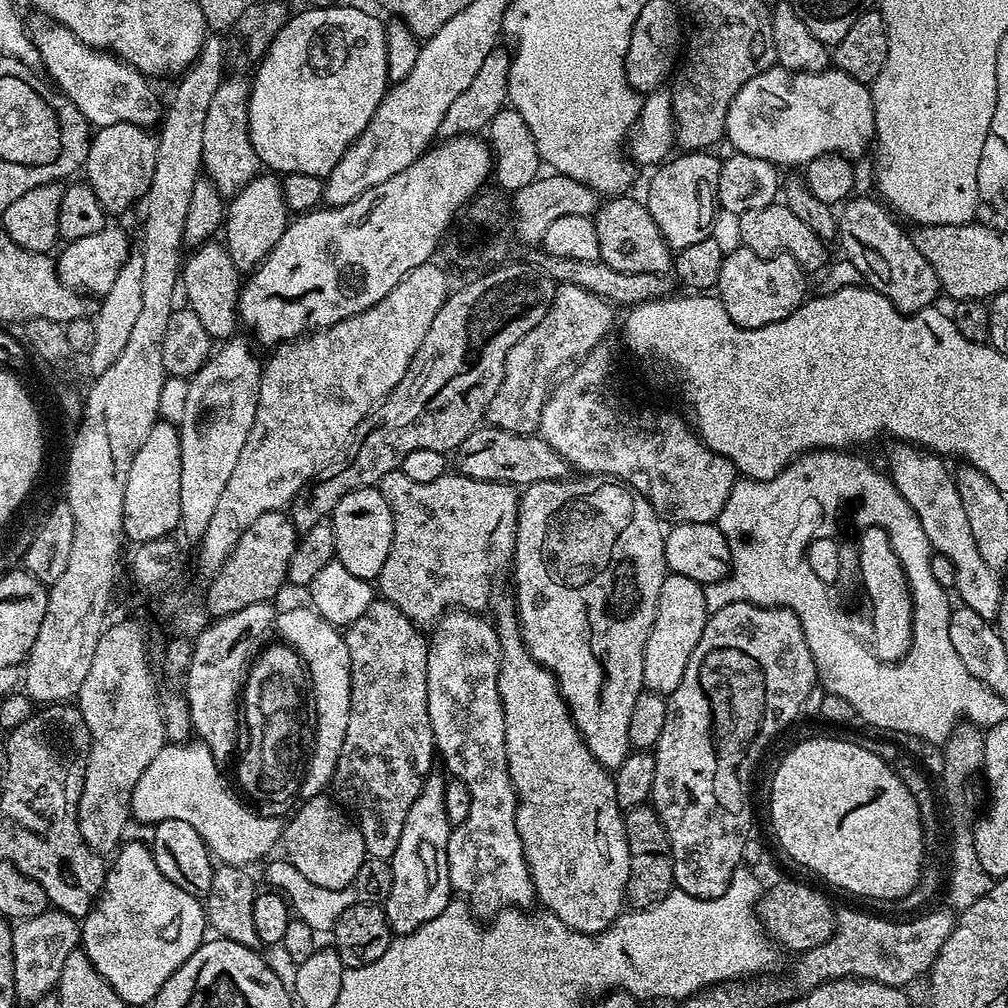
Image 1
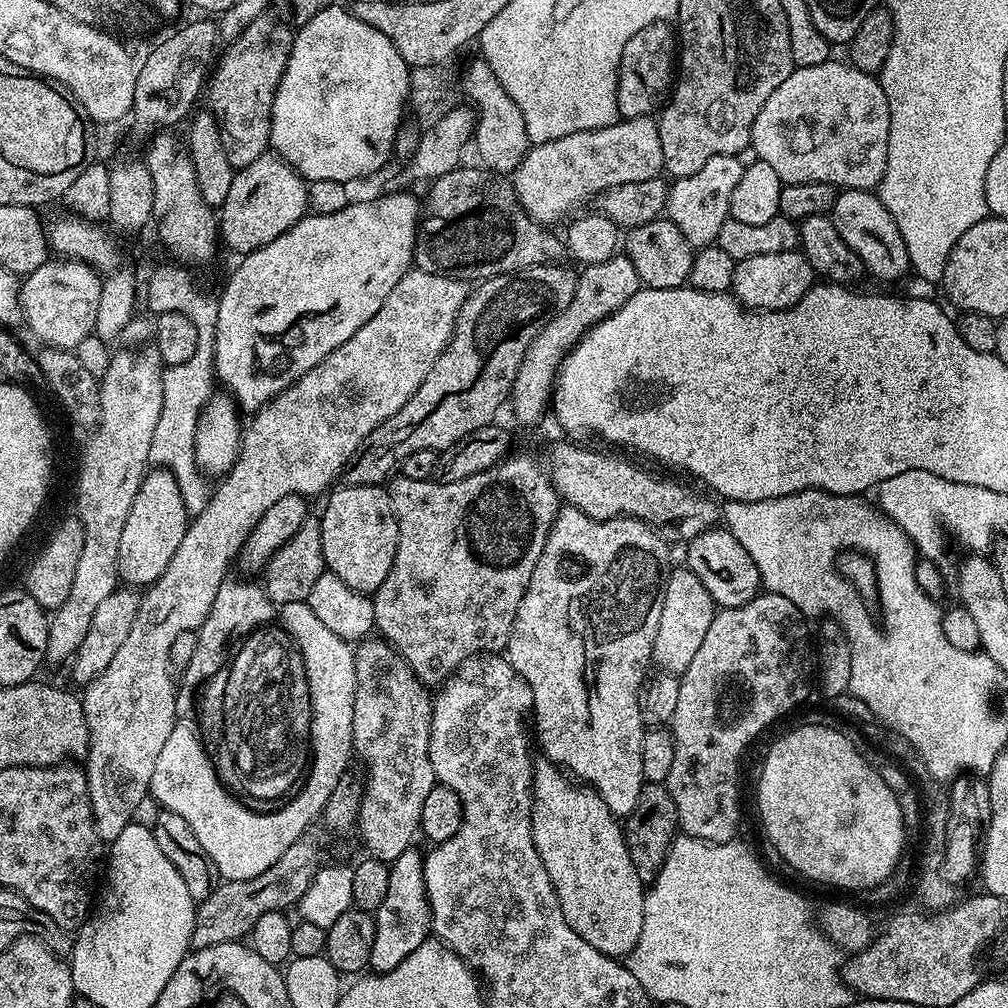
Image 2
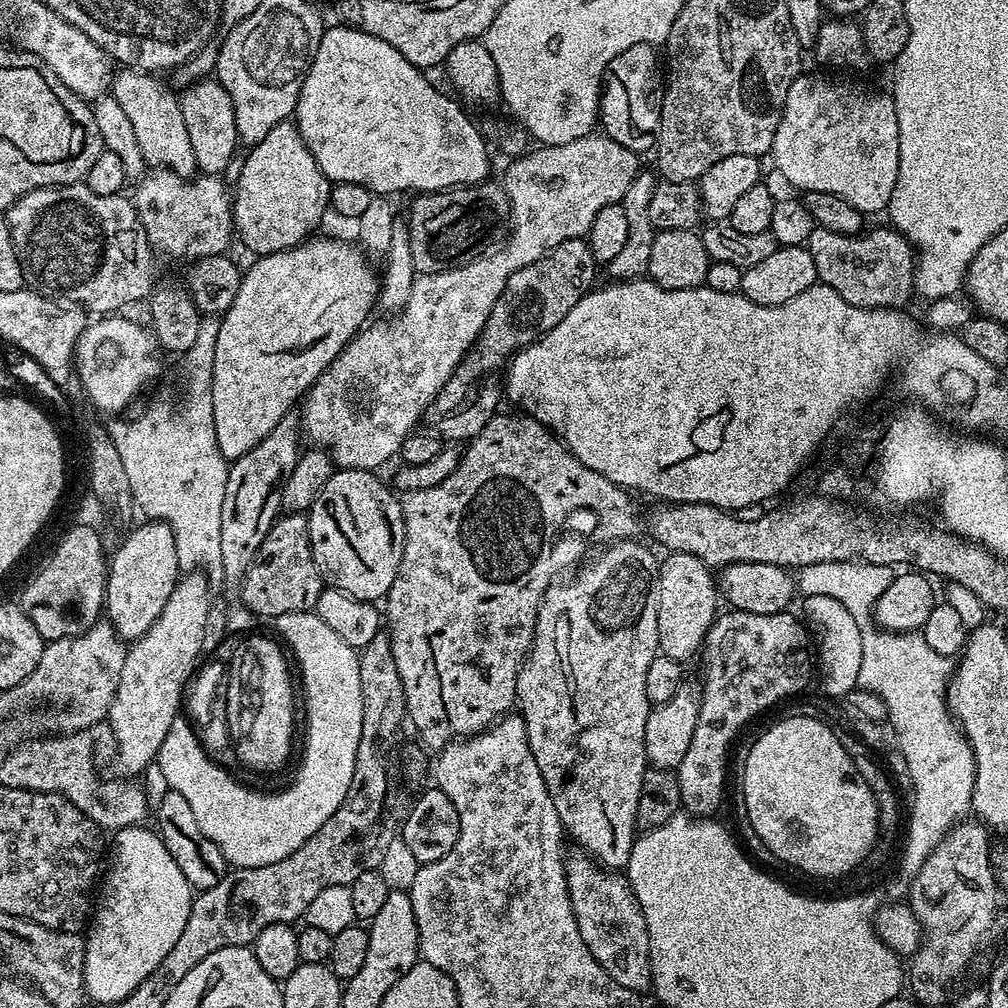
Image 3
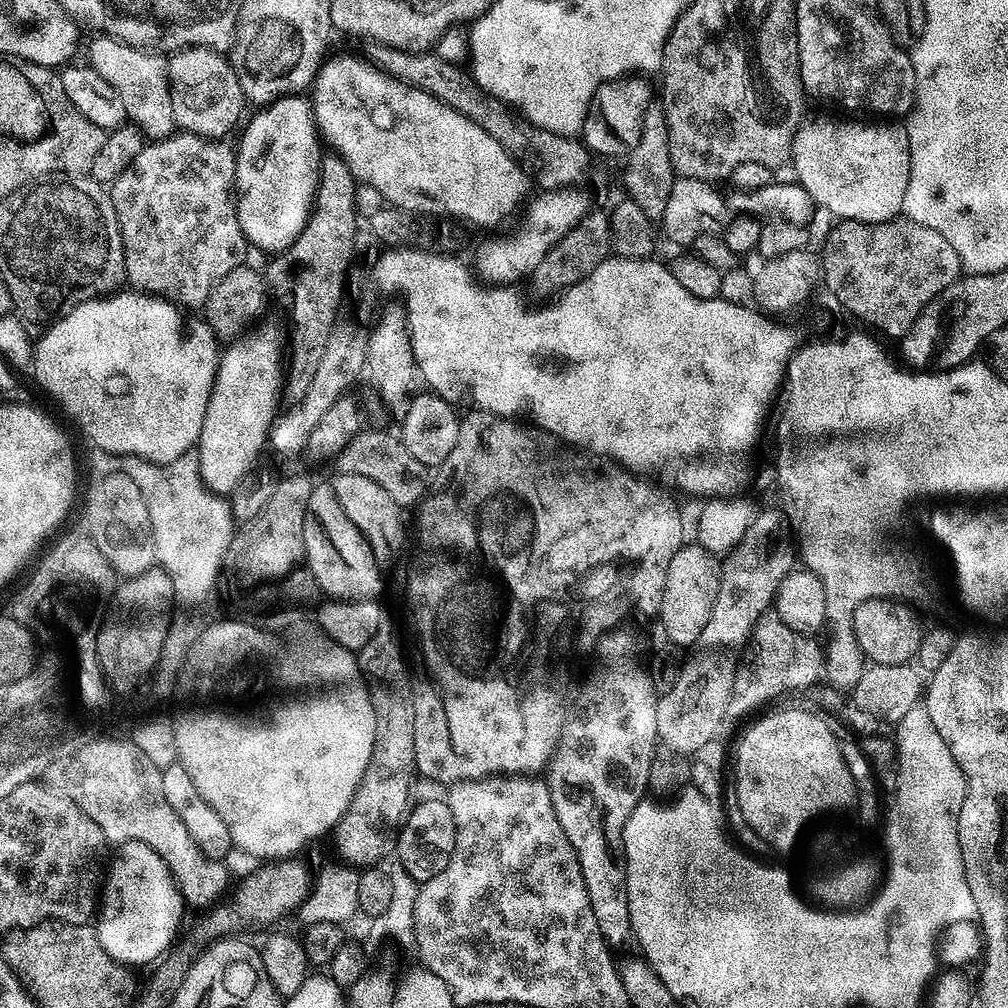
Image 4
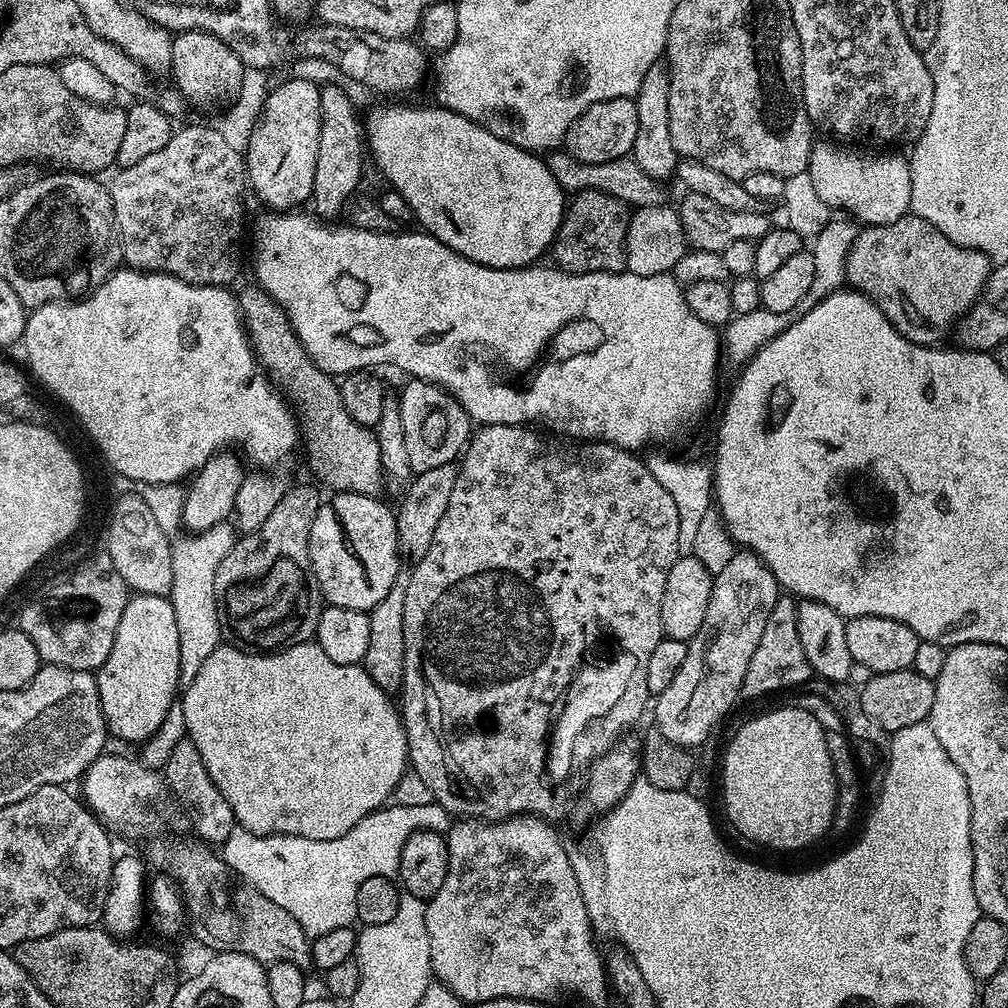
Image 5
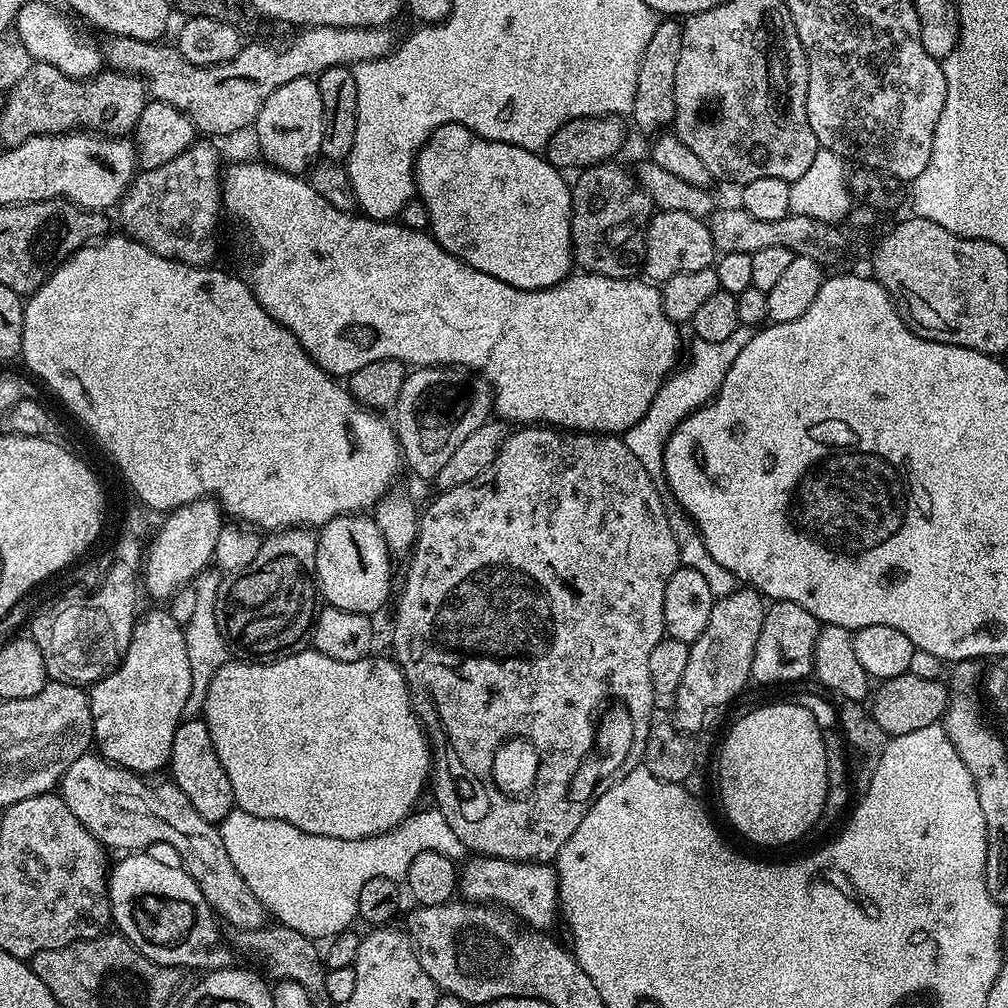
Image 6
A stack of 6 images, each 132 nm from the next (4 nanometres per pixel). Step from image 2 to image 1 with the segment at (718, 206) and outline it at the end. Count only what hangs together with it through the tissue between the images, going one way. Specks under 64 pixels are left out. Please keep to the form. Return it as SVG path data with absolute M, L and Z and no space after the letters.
M708 150L676 154L653 171L656 173L648 184L646 207L654 226L658 226L662 238L673 250L694 246L694 242L702 242L713 235L712 211L718 208L716 191L721 161L712 155Z

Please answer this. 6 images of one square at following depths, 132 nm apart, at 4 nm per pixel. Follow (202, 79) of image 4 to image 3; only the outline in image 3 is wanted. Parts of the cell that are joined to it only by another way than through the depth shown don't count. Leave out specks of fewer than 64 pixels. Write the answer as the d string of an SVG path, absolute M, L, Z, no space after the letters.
M215 78L198 80L187 85L183 92L179 97L180 109L186 130L190 133L190 147L194 149L196 167L203 175L220 176L231 166L238 149L240 135L234 120L234 102L230 102L230 94L226 94Z

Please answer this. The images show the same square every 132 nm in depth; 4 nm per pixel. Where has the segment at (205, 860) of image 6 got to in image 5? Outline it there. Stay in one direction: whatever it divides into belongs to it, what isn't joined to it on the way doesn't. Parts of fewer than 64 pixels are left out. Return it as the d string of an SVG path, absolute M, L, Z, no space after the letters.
M103 754L85 770L83 803L92 809L96 819L109 829L128 836L150 836L161 830L168 818L164 809L166 781L159 771L147 768L139 759Z

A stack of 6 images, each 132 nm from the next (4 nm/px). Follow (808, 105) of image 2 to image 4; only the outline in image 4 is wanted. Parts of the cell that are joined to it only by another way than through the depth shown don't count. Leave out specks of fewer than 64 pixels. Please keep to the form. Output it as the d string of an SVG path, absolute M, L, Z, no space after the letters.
M816 116L801 123L792 139L791 163L798 183L821 209L840 220L877 224L897 219L906 208L906 186L910 186L910 138L900 122L867 124L864 120L839 120L836 116Z

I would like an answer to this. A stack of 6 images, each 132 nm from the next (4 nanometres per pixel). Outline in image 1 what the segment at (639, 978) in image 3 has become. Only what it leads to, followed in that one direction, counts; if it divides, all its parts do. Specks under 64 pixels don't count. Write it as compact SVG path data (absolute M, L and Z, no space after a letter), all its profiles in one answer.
M497 595L490 605L491 619L498 634L500 643L500 669L498 670L498 694L502 702L502 714L506 732L506 762L510 770L512 785L516 791L516 825L518 826L518 838L522 838L524 857L528 863L528 873L532 875L532 885L536 891L536 900L547 911L554 913L564 925L573 928L576 932L591 932L593 934L606 930L620 915L626 904L628 894L628 879L630 878L630 846L626 842L626 830L624 829L624 812L618 806L618 798L614 794L614 776L607 768L603 768L590 754L590 750L584 745L580 737L580 731L576 728L571 714L568 713L568 705L564 702L564 696L560 692L560 685L552 673L547 672L536 659L526 650L524 639L520 633L520 619L516 617L516 601L511 595Z

